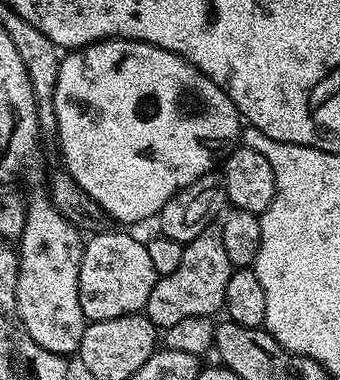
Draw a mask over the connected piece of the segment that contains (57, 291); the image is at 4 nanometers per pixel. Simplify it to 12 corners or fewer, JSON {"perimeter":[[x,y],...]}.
{"perimeter":[[47,193],[27,199],[18,312],[72,356],[86,319],[85,239]]}

